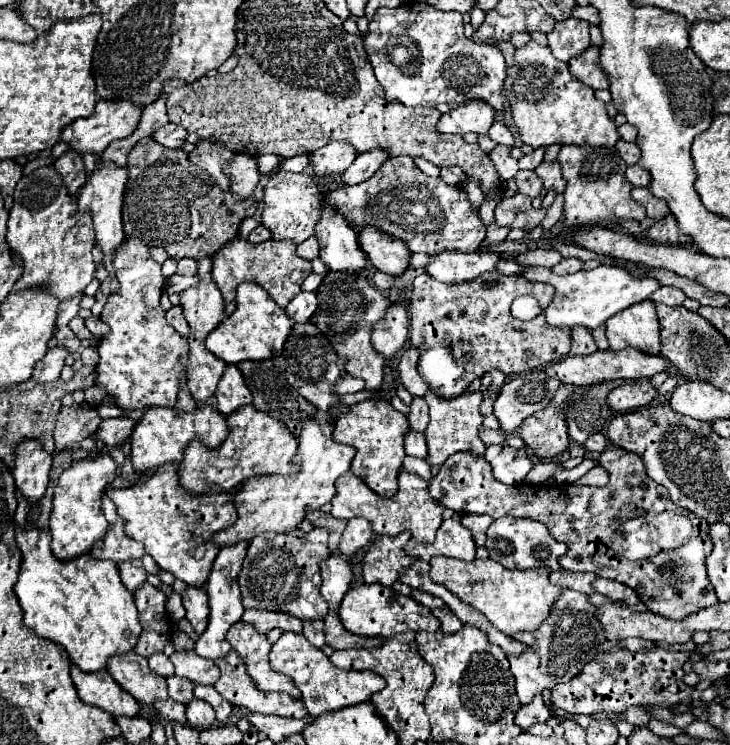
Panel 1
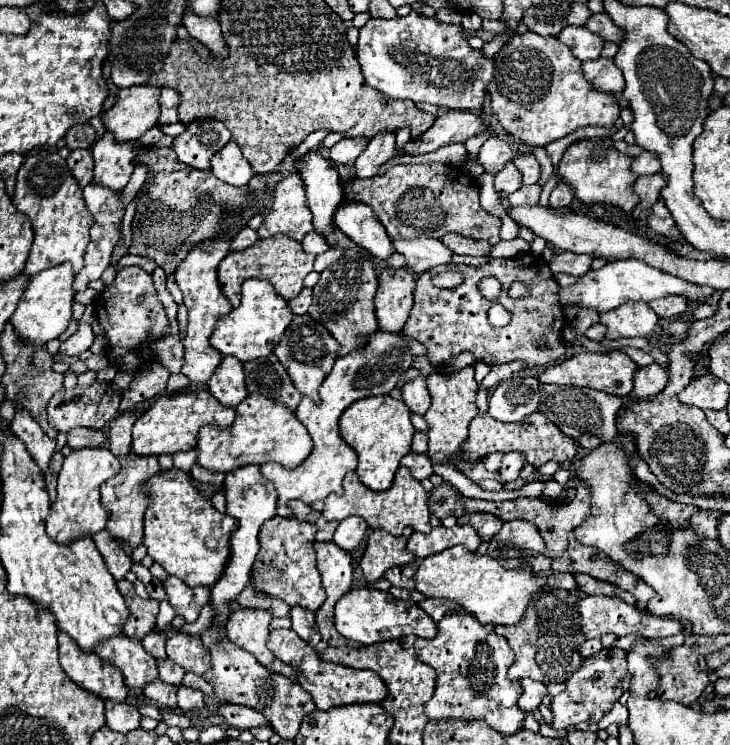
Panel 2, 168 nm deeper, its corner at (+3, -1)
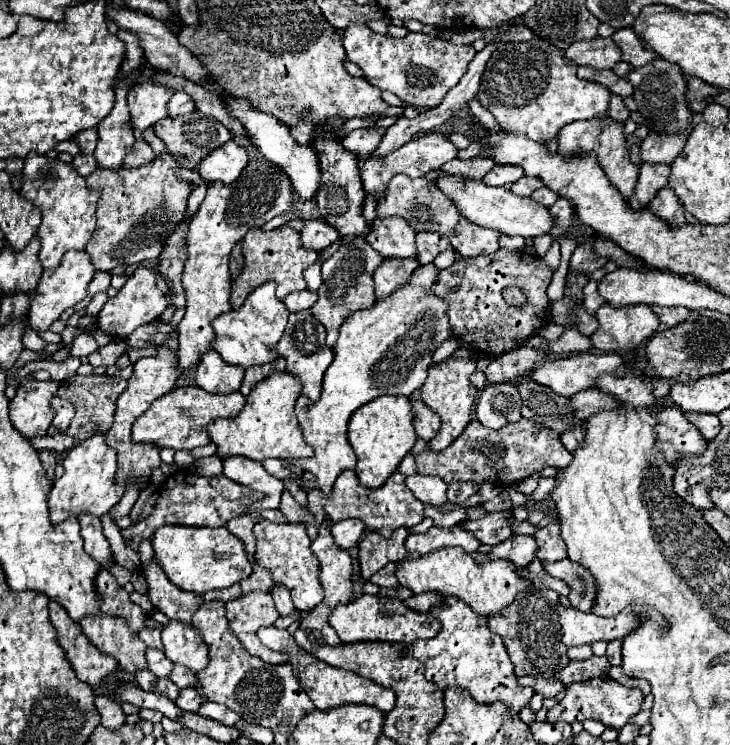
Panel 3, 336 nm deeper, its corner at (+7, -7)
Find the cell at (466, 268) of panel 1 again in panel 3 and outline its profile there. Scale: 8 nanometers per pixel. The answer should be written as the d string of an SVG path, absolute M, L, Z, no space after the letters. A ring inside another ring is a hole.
M402 216L376 218L366 242L384 258L416 258L414 228Z

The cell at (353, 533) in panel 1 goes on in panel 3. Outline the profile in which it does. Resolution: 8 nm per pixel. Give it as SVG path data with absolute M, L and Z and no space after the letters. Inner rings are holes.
M342 520L342 522L332 524L332 536L334 536L336 544L344 550L356 546L358 540L362 538L364 530L366 530L366 526L360 520Z

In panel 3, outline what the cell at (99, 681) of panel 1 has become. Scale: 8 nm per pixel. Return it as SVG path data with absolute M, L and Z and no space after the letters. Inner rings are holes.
M50 602L48 608L50 608L50 622L58 632L60 646L66 650L66 656L76 670L76 676L90 686L98 686L110 672L116 670L118 662L112 656L100 652L88 640L88 636L84 636L80 624L76 624L68 616L68 612L60 608L60 604Z

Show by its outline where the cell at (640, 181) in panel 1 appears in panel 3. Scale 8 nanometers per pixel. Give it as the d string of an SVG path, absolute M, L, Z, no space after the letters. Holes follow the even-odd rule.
M694 124L686 128L686 134L658 134L648 132L642 140L642 162L656 162L656 164L672 164L672 160L682 152L686 136L692 132Z

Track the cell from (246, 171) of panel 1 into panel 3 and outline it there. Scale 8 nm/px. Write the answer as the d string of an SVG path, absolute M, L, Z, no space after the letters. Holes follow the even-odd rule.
M230 140L220 148L212 150L198 166L198 172L200 176L204 176L204 180L210 182L220 180L224 184L232 184L246 168L246 164L248 164L248 154L244 146L240 146L236 140Z

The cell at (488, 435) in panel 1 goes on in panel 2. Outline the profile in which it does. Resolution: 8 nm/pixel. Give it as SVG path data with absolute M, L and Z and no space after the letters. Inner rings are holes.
M534 412L530 414L524 422L510 422L510 424L502 424L496 422L490 416L476 416L470 422L470 434L468 434L468 442L464 446L464 458L468 460L480 460L490 452L514 452L520 450L526 454L528 464L532 464L534 468L540 468L544 462L548 460L556 460L556 462L564 462L564 460L572 460L576 454L576 442L568 436L564 436L560 432L560 428L556 424L552 424L542 412Z

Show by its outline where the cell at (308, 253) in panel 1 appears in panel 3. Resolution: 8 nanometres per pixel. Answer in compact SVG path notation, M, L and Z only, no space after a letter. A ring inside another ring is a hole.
M304 220L304 228L300 234L304 248L314 252L322 252L324 248L340 240L340 232L330 224L326 224L324 220Z

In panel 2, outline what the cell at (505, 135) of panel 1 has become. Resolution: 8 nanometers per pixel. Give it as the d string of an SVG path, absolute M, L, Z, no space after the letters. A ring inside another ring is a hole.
M492 136L490 140L486 140L482 144L482 150L478 154L478 162L482 162L482 166L486 168L488 174L496 174L502 170L502 166L508 160L514 160L516 152L510 148L510 144L502 138Z

